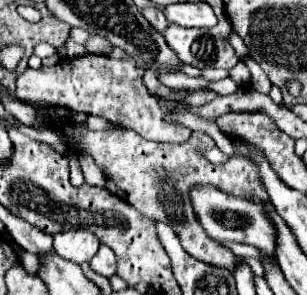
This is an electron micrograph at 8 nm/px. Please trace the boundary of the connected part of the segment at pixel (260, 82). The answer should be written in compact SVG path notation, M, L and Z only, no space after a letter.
M240 58L246 66L248 66L248 70L252 72L252 86L258 90L258 92L262 92L262 94L268 94L270 92L270 80L268 80L268 76L264 74L264 70L252 60L252 58Z

